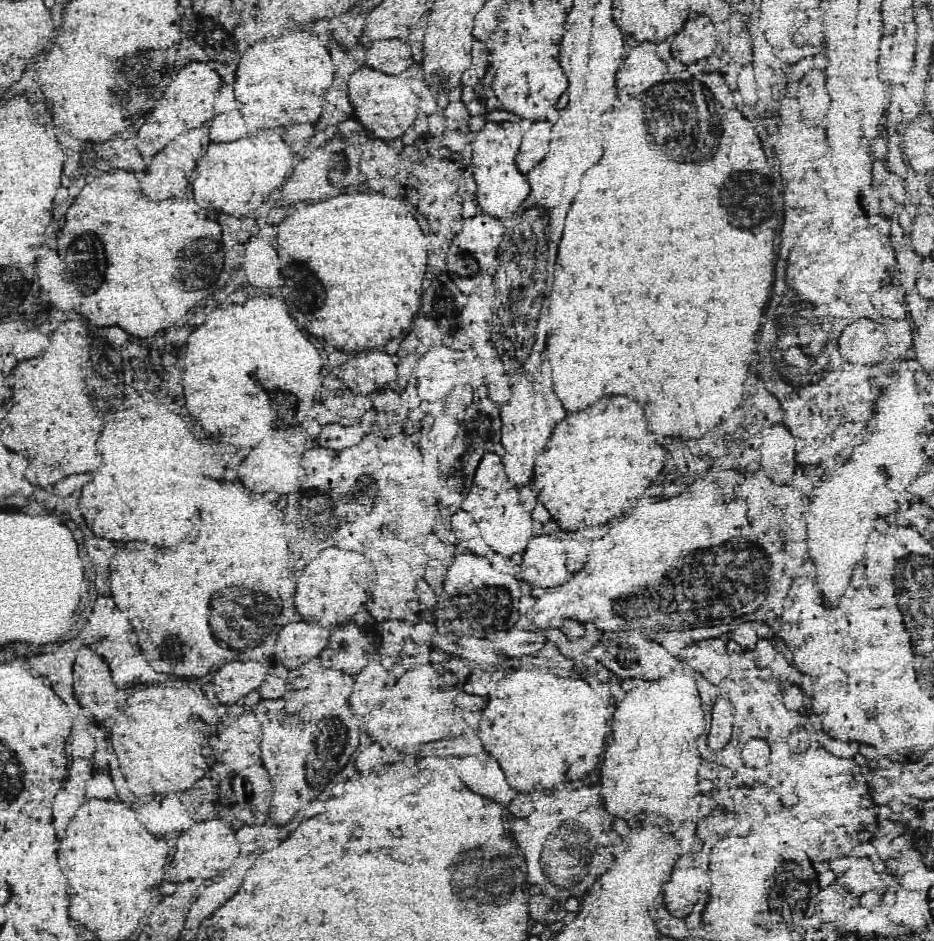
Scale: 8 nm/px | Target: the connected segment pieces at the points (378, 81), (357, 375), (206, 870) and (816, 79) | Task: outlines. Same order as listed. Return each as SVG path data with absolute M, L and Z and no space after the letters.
M368 65L360 67L352 75L348 83L348 97L356 111L356 117L362 121L366 131L380 139L402 139L402 135L420 113L420 99L406 87L402 79L380 73Z
M368 349L340 367L340 381L346 383L352 393L368 395L392 385L400 369L382 349Z
M212 819L200 825L194 825L190 831L182 833L178 839L178 851L174 857L174 865L166 869L166 879L174 885L188 883L194 879L208 879L214 873L228 869L236 857L240 855L240 845L236 841L236 831L224 825L220 819Z
M810 71L796 83L796 87L804 125L816 125L830 105L826 75L822 71Z

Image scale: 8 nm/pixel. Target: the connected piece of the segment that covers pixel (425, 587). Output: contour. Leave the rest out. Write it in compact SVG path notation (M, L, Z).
M422 577L416 581L416 587L418 587L418 597L422 601L422 609L428 611L430 607L434 607L434 603L436 603L436 591Z

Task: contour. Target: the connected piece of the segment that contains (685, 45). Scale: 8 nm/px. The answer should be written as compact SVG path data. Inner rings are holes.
M696 15L686 21L686 25L672 37L672 53L676 53L682 63L692 63L710 57L716 49L714 25L708 17Z

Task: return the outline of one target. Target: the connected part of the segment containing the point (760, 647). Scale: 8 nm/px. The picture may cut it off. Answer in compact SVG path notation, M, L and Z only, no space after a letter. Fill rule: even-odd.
M764 639L764 641L758 641L756 649L754 649L754 657L756 657L756 667L758 669L766 669L772 659L774 659L774 649L770 647L770 643Z

